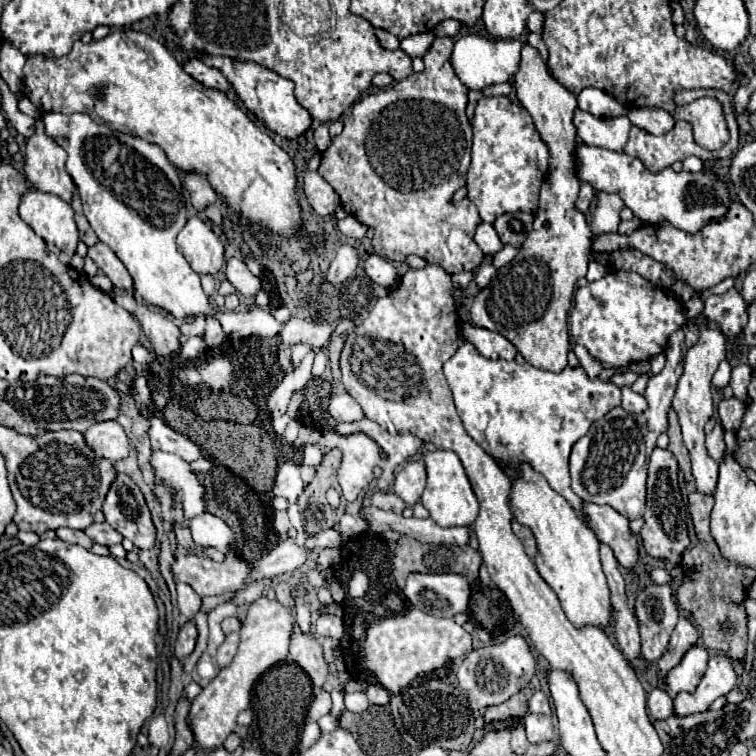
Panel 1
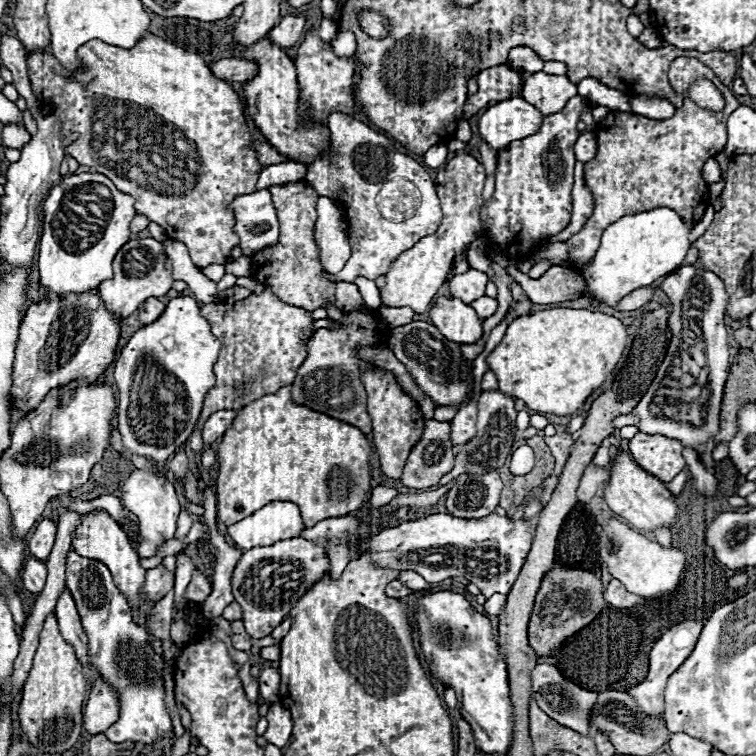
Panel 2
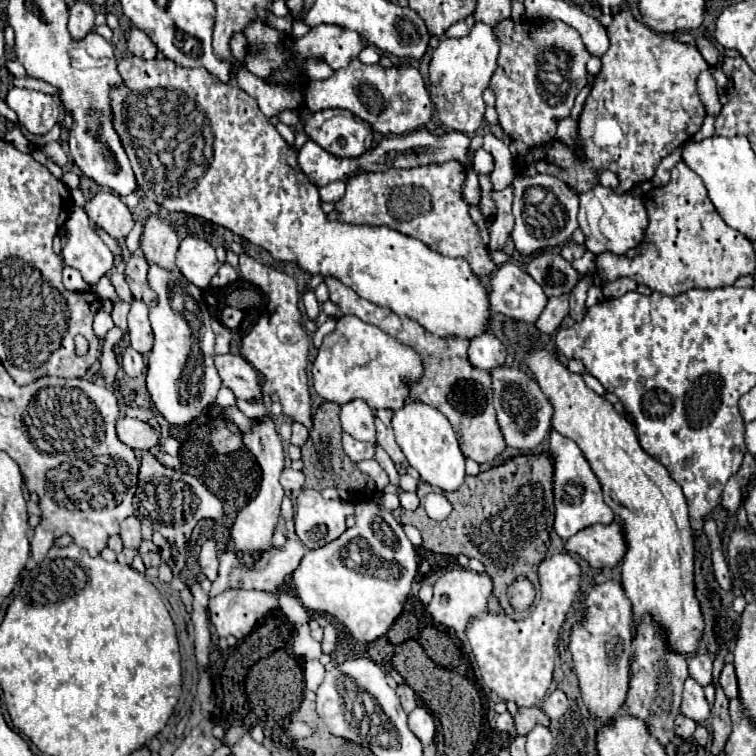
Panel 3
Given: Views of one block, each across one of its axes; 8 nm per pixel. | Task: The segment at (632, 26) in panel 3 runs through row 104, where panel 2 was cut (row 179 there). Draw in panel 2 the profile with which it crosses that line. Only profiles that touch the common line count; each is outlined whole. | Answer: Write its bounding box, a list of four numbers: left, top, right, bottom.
[568,56,740,270]

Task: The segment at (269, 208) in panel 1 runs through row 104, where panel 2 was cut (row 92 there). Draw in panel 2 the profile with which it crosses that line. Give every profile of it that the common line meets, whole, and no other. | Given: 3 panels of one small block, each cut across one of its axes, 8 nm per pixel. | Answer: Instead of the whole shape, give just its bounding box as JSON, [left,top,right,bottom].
[26,34,262,268]

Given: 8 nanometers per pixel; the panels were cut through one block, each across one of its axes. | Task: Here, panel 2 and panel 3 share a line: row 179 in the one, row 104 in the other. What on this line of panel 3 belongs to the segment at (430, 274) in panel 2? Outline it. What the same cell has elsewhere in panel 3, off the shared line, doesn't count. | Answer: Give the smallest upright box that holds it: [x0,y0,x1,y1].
[430,22,500,134]

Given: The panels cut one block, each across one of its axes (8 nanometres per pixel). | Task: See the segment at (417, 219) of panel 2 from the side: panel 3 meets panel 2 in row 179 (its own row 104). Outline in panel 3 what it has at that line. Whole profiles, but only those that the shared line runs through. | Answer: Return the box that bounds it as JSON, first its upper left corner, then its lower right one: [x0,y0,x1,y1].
[306,58,432,134]

